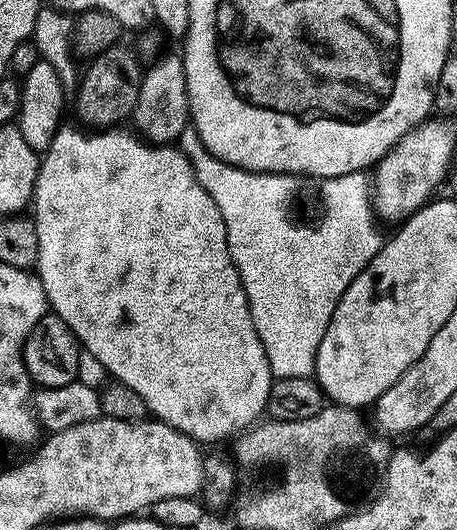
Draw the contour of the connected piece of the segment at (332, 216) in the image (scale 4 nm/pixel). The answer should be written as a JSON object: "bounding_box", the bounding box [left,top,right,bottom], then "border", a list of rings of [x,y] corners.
{"bounding_box":[176,125,384,379],"border":[[[192,125],[185,126],[179,133],[176,146],[188,157],[196,181],[204,185],[204,193],[208,193],[212,201],[216,201],[216,209],[220,209],[220,217],[226,226],[228,253],[244,285],[250,316],[268,357],[271,376],[280,379],[313,376],[314,358],[334,306],[345,293],[346,286],[378,254],[384,242],[383,236],[378,236],[379,224],[367,176],[365,179],[365,174],[351,173],[329,180],[322,191],[322,216],[315,223],[297,223],[286,208],[293,205],[294,194],[298,191],[298,183],[294,180],[297,178],[293,174],[249,171],[247,167],[232,165],[213,155],[204,141],[200,141],[198,130]]]}

